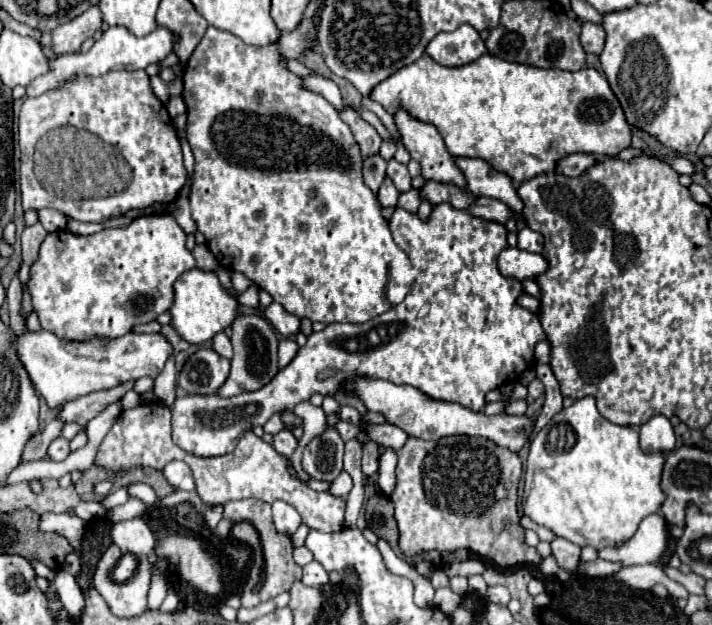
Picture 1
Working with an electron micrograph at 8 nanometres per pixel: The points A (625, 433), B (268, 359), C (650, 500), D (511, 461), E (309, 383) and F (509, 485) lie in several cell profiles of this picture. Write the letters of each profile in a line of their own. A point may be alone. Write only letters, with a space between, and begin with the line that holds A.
A C
B
D F
E

